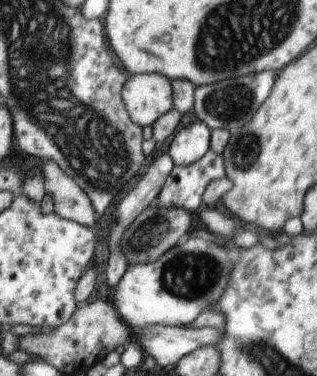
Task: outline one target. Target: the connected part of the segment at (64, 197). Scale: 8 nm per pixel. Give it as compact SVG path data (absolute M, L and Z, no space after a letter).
M44 161L41 169L43 169L46 193L51 195L55 204L54 213L59 217L95 229L95 209L89 197L77 186L77 183L65 175L55 161Z

